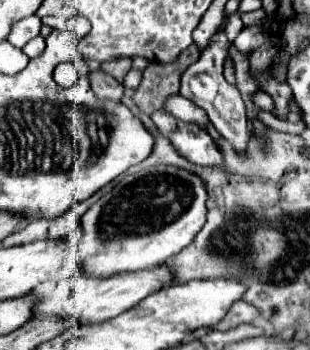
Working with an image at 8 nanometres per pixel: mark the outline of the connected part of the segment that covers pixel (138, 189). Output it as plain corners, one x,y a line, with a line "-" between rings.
148,167
128,173
82,217
82,239
66,243
80,271
90,277
164,265
192,243
206,223
206,189
200,177
178,167

